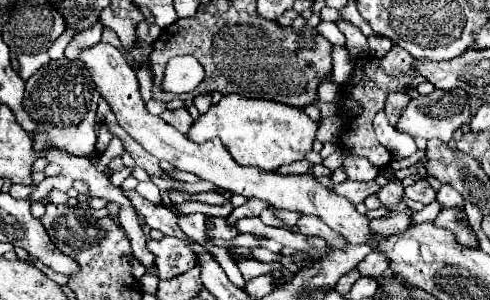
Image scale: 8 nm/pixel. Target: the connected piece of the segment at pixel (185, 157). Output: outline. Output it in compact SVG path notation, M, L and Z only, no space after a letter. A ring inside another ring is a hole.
M97 43L93 47L81 49L77 55L87 71L91 73L91 79L99 91L99 95L109 103L113 109L119 125L151 155L155 155L161 161L169 161L179 171L195 173L197 177L215 183L217 187L223 187L231 193L243 195L243 197L257 197L265 199L273 207L289 209L289 211L303 211L307 215L319 215L333 231L341 233L349 243L377 243L377 239L369 233L369 219L365 215L359 215L357 209L347 201L335 195L331 189L317 183L315 177L309 175L277 175L271 171L255 169L255 167L243 167L233 161L229 151L223 147L219 139L211 139L205 143L193 143L187 139L187 135L175 131L175 127L163 123L161 117L151 115L145 107L145 101L139 93L139 83L135 77L135 71L127 65L123 53L107 43Z

